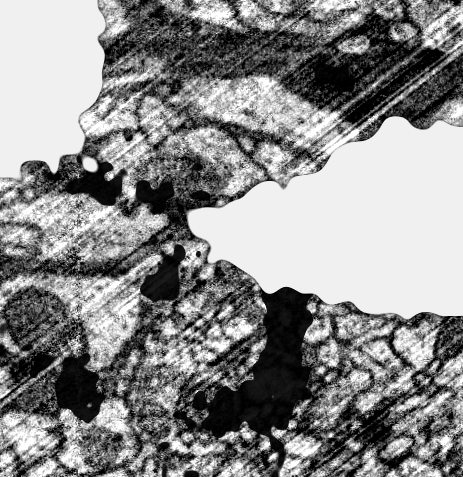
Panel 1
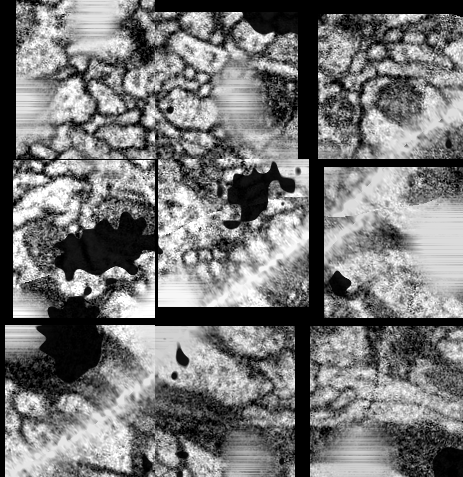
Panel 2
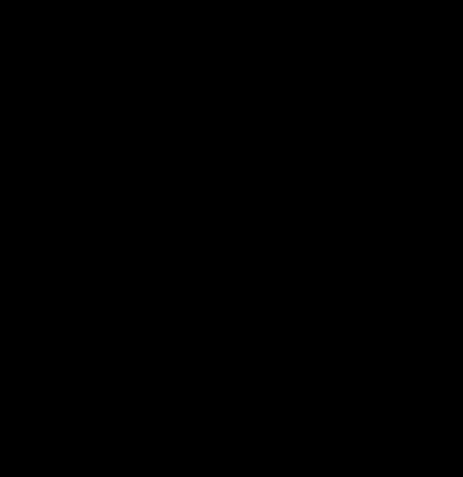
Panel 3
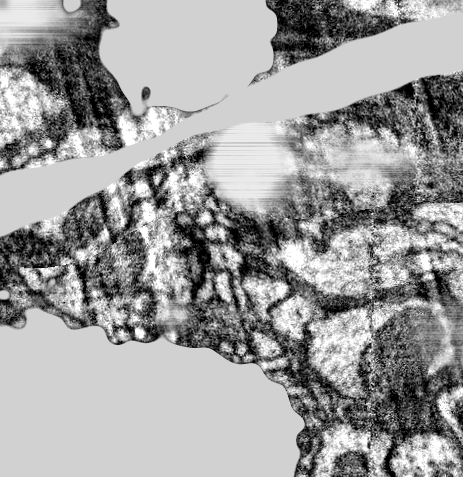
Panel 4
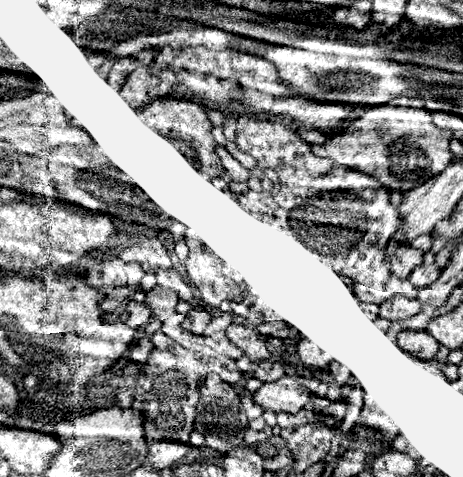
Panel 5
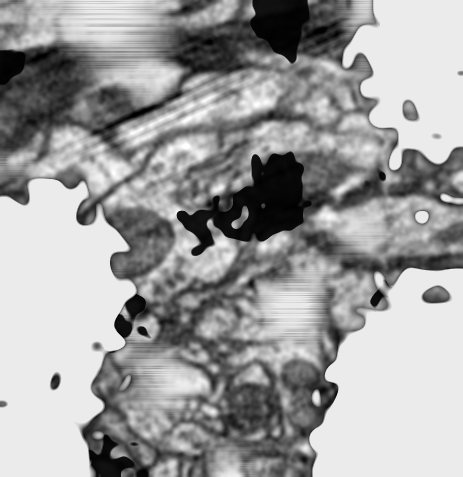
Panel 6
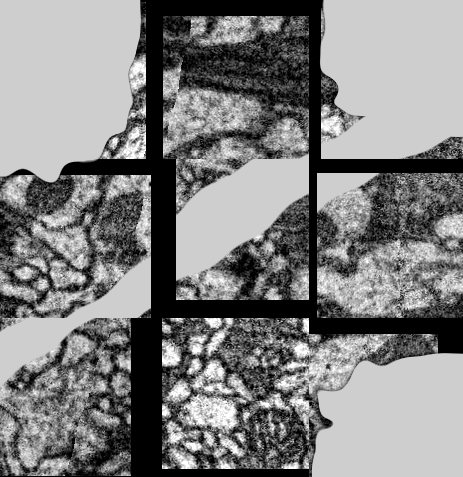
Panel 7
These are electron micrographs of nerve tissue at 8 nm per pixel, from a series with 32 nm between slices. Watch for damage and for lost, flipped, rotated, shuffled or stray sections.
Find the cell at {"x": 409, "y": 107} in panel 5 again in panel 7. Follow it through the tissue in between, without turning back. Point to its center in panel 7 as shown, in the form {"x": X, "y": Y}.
{"x": 62, "y": 186}

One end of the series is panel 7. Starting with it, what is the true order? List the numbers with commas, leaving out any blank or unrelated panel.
7, 4, 1, 2, 6, 5

